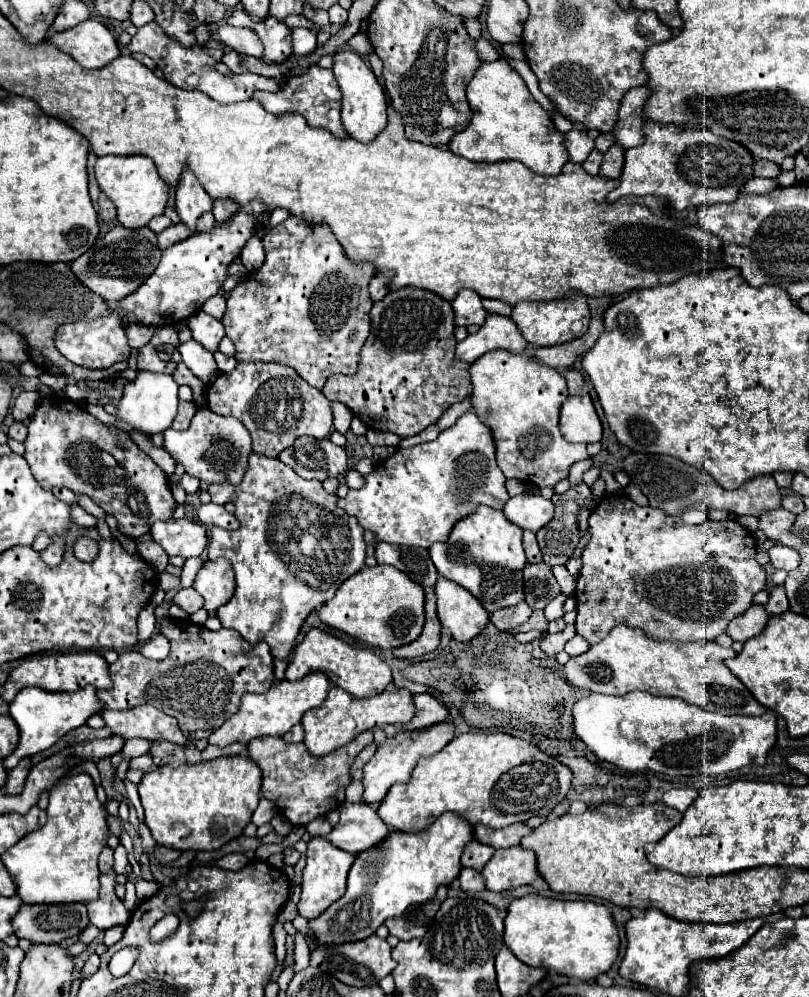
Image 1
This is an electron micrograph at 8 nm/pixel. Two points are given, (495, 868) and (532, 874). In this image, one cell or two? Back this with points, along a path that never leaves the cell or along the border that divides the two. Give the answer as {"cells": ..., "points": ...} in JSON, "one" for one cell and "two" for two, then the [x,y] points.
{"cells":"one","points":[[514,867]]}

